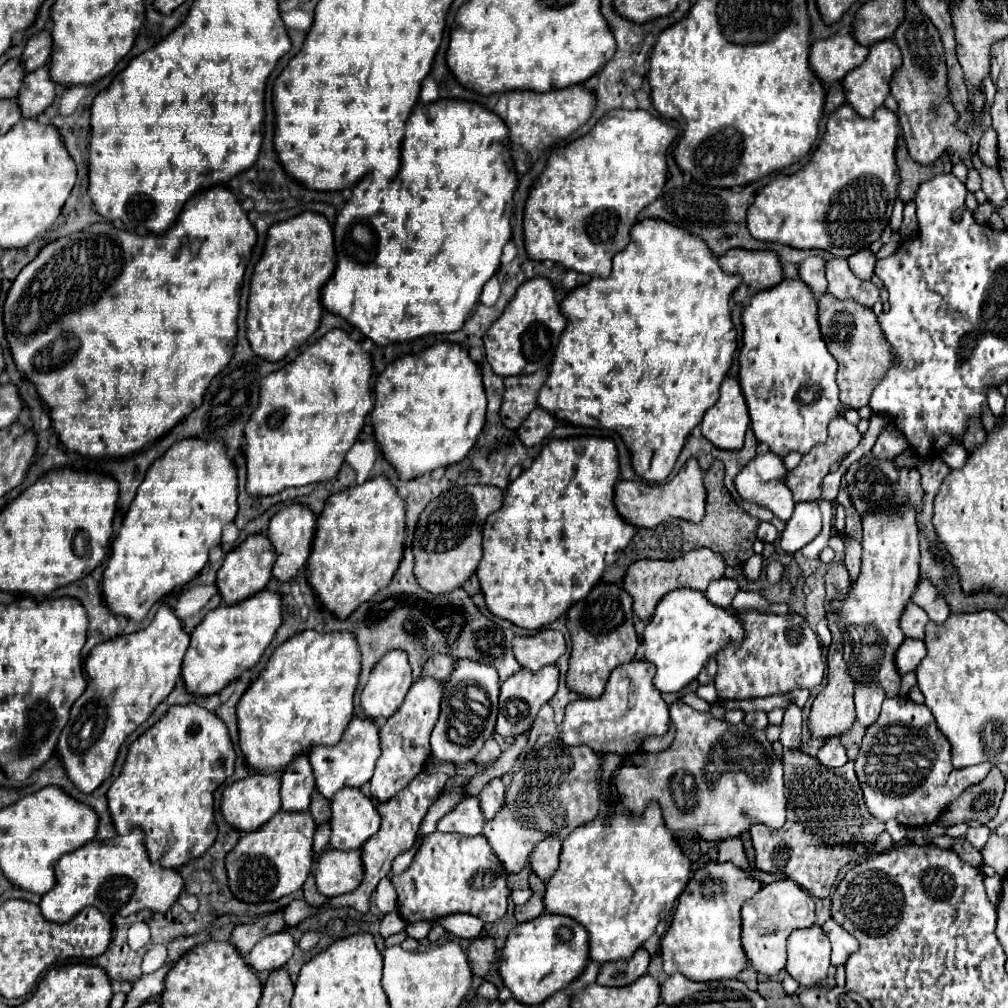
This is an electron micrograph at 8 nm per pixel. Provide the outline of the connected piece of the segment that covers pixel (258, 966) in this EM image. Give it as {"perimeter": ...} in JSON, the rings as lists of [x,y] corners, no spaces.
{"perimeter":[[[288,931],[272,933],[260,939],[260,943],[246,955],[246,963],[256,973],[274,971],[274,969],[284,967],[290,961],[294,947],[296,947],[294,939]]]}

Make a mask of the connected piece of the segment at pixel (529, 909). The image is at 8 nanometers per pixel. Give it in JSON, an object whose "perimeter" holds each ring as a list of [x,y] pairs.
{"perimeter":[[[532,893],[528,903],[524,903],[522,907],[514,909],[514,917],[516,917],[518,923],[532,921],[532,919],[536,919],[542,913],[544,913],[544,903],[542,903],[542,895],[540,893]]]}

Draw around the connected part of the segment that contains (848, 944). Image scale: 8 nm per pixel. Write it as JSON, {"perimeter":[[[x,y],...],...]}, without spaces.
{"perimeter":[[[828,919],[822,929],[832,943],[832,965],[838,967],[846,963],[848,957],[858,949],[858,941],[850,933],[846,933],[834,919]]]}

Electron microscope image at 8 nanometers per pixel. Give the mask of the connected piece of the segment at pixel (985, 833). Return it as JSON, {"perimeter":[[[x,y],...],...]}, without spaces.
{"perimeter":[[[970,827],[968,831],[966,831],[966,839],[978,849],[978,851],[982,851],[982,847],[986,845],[986,841],[988,841],[988,837],[990,837],[990,829],[986,829],[986,827]]]}

